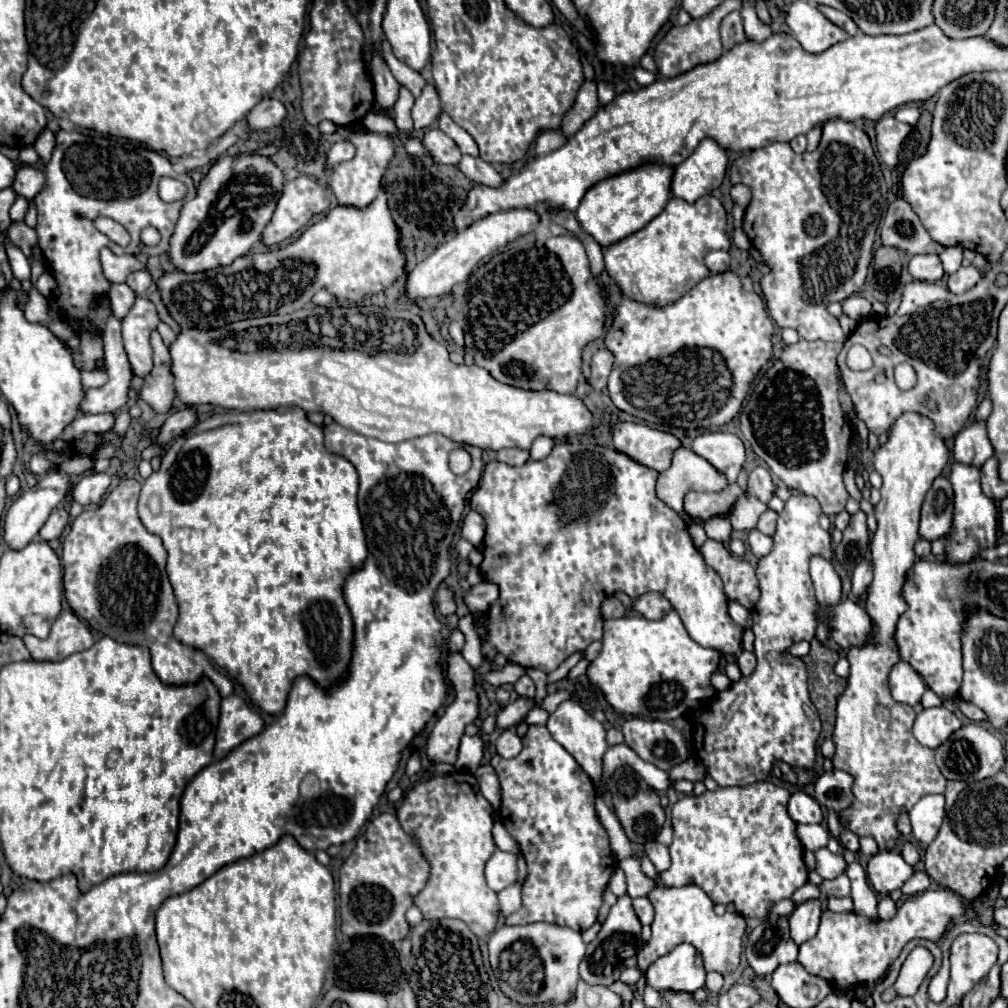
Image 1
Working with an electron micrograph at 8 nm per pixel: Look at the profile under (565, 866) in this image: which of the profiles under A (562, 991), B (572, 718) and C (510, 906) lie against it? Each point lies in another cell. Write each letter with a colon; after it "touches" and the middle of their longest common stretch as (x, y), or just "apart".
A: touches (543, 921)
B: touches (571, 755)
C: touches (520, 904)

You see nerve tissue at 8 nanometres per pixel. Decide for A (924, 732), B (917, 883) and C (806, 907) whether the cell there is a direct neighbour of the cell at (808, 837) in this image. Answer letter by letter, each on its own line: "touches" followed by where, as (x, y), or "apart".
A: apart
B: apart
C: apart

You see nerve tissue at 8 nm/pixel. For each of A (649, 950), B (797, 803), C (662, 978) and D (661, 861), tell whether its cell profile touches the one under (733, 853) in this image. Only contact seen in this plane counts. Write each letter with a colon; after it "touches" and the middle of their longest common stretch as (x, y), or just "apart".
A: touches (685, 885)
B: touches (788, 813)
C: apart
D: touches (670, 861)

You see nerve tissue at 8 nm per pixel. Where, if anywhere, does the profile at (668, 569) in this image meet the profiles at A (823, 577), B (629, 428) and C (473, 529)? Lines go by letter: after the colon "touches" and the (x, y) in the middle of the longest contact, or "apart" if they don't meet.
A: apart
B: touches (635, 459)
C: touches (483, 521)

